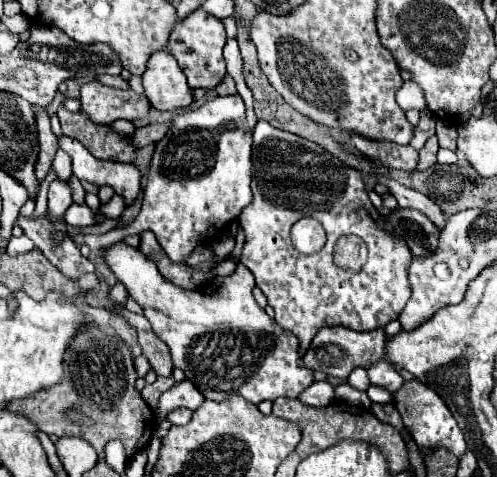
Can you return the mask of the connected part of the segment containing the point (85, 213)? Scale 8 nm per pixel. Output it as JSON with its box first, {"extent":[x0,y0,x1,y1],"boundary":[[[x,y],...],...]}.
{"extent":[64,204,94,226],"boundary":[[[72,204],[72,206],[66,210],[64,220],[66,220],[70,226],[90,226],[90,224],[94,224],[94,212],[92,212],[88,206]]]}

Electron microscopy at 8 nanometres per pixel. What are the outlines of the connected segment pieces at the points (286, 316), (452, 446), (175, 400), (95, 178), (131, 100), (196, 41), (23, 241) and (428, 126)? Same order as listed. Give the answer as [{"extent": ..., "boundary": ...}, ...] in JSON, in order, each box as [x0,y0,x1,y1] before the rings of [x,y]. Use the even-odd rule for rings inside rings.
[{"extent":[238,120,412,356],"boundary":[[[258,120],[254,128],[252,164],[254,202],[246,210],[242,210],[238,218],[246,234],[240,262],[248,266],[248,270],[254,274],[256,286],[266,294],[268,304],[276,312],[276,322],[298,336],[300,356],[306,352],[306,344],[310,344],[320,326],[342,324],[352,330],[378,330],[388,322],[396,320],[410,298],[410,284],[406,274],[412,260],[412,252],[402,238],[394,236],[386,226],[382,226],[376,208],[368,200],[360,172],[344,166],[338,158],[322,150],[318,144],[304,140],[296,134],[278,130],[266,120]],[[296,216],[312,216],[324,226],[328,242],[320,252],[306,256],[294,250],[294,246],[290,244],[290,228],[296,222]],[[344,234],[354,234],[362,238],[368,246],[368,262],[358,274],[348,274],[332,262],[332,248],[336,240]]]},{"extent":[392,380,466,458],"boundary":[[[404,380],[402,388],[392,394],[392,404],[400,412],[406,430],[420,448],[446,448],[456,458],[462,458],[466,454],[466,442],[454,416],[446,408],[444,400],[434,390],[426,388],[420,380]]]},{"extent":[154,380,204,420],"boundary":[[[182,380],[180,384],[174,384],[174,388],[166,390],[160,396],[158,408],[154,408],[154,412],[156,412],[158,420],[164,420],[164,418],[168,418],[172,408],[186,406],[190,410],[196,410],[202,402],[204,402],[204,396],[194,388],[194,384],[190,384],[190,380]]]},{"extent":[58,136,140,204],"boundary":[[[70,136],[58,138],[60,148],[72,158],[74,176],[80,180],[98,184],[98,186],[112,186],[118,194],[126,198],[126,204],[130,204],[140,190],[140,172],[134,164],[122,164],[122,162],[110,162],[110,160],[98,160],[94,158],[82,142],[76,142]]]},{"extent":[80,80,150,124],"boundary":[[[96,80],[82,84],[80,88],[82,110],[96,124],[110,124],[118,118],[136,120],[148,116],[150,102],[144,94],[136,94],[132,88],[116,90]]]},{"extent":[168,8,226,88],"boundary":[[[202,8],[192,12],[188,18],[178,22],[170,34],[168,50],[178,60],[178,66],[188,78],[190,88],[216,88],[226,76],[226,64],[222,48],[226,44],[226,32],[218,18],[206,14]]]},{"extent":[8,236,34,256],"boundary":[[[20,236],[20,238],[10,238],[10,244],[8,244],[8,254],[16,256],[16,254],[24,254],[24,252],[30,252],[34,250],[34,242],[28,240],[28,236]]]},{"extent":[410,110,437,150],"boundary":[[[422,110],[420,112],[420,120],[418,126],[414,128],[414,136],[410,140],[410,146],[420,150],[424,146],[424,142],[430,138],[430,136],[435,135],[435,126],[437,118],[429,110]]]}]

